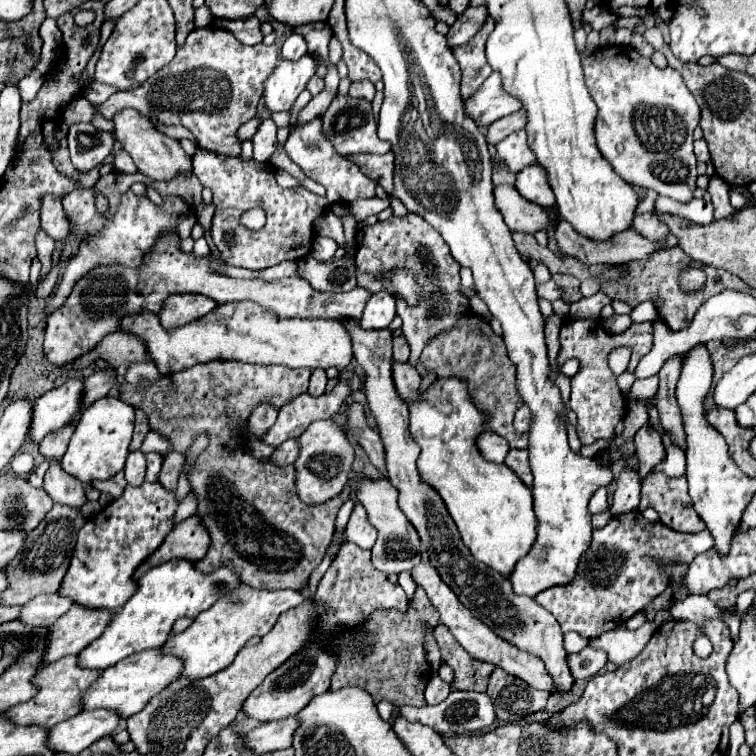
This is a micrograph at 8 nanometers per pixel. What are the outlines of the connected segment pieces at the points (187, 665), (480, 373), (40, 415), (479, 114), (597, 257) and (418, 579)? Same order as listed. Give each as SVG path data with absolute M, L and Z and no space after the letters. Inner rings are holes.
M242 584L240 588L236 588L236 592L228 594L228 600L220 600L220 604L198 614L188 630L172 636L166 642L166 652L180 652L180 658L184 658L182 676L192 680L212 676L222 668L230 666L238 650L252 636L268 634L282 612L296 608L304 602L306 594L300 590L256 590Z
M474 312L472 316L464 316L464 320L456 324L456 328L444 332L444 336L436 336L436 340L432 340L428 348L424 348L422 364L430 368L438 376L438 380L444 380L448 376L456 376L464 380L472 402L486 416L488 430L506 438L512 448L526 448L528 434L518 433L512 426L514 412L522 406L520 398L516 396L516 386L514 386L516 368L508 360L508 354L504 352L502 336L494 334L488 322L484 322Z
M70 378L60 388L54 388L42 394L34 402L34 420L30 436L34 442L40 442L48 432L68 424L76 412L80 412L84 394L84 380Z
M492 72L490 78L480 86L480 90L464 104L468 116L472 116L478 126L490 126L494 120L504 118L522 108L522 102L504 90L500 72Z
M564 220L556 224L556 242L560 252L564 252L566 256L576 256L584 264L596 264L596 262L622 264L630 260L648 258L652 252L658 250L656 244L644 240L644 236L636 234L632 228L608 240L592 240L578 234Z
M420 562L414 570L412 570L412 578L418 586L422 586L428 594L428 598L432 600L432 604L438 608L440 612L440 622L446 624L450 628L450 632L456 636L456 640L462 644L462 648L476 660L484 660L484 662L490 662L494 666L500 666L502 670L510 672L510 674L516 674L518 678L522 678L524 682L528 682L532 688L538 688L538 690L548 690L552 692L552 682L550 682L550 676L544 668L544 662L540 662L536 656L528 654L528 652L520 652L518 648L512 648L512 644L508 644L506 640L500 640L500 636L496 636L490 628L486 628L484 624L480 624L480 620L476 620L468 608L464 608L460 604L460 600L456 598L456 594L442 582L442 578L438 576L436 568L432 568L430 564L424 564Z

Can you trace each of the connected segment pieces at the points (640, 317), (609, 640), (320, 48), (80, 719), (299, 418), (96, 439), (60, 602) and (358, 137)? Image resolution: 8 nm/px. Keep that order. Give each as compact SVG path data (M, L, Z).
M642 302L638 304L634 310L632 310L632 322L652 322L652 312L656 312L654 304L652 302Z
M648 620L638 630L628 630L628 628L620 626L616 630L608 630L602 636L590 640L590 646L606 650L608 660L614 662L616 666L620 666L620 664L630 662L634 656L638 656L644 650L644 646L652 638L654 630L656 630L654 620Z
M317 22L294 28L294 32L300 32L306 38L308 53L316 56L319 63L328 66L328 42L332 38L332 30L328 28L328 22Z
M108 708L80 712L52 728L48 738L48 748L52 748L54 752L78 754L96 740L116 730L120 720L122 720L120 714Z
M340 382L332 388L330 394L324 396L314 398L308 392L304 392L292 398L288 404L280 408L276 424L266 434L262 434L262 442L270 446L280 446L286 438L298 438L312 422L332 418L340 410L348 394L348 384Z
M104 396L82 412L80 422L70 438L68 450L62 456L62 468L84 484L90 480L108 480L124 468L128 456L128 444L134 430L134 408L122 402L118 396Z
M40 594L22 606L20 620L30 626L52 626L62 614L74 606L74 600L62 594Z
M336 96L326 114L322 116L324 122L324 134L336 144L340 154L358 154L358 152L370 152L370 154L384 154L392 148L390 142L384 142L376 134L376 120L372 112L372 104L368 100L358 100L352 96Z

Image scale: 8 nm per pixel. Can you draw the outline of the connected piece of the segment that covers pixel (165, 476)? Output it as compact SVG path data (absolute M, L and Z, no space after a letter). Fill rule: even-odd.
M179 452L169 453L163 460L159 482L167 490L176 490L183 462L184 456Z

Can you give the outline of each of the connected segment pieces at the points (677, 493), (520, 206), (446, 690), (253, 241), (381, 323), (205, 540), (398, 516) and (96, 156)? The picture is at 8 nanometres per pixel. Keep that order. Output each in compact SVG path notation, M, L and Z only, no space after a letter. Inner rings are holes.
M648 472L642 480L640 510L648 506L652 506L660 514L660 520L672 530L700 532L706 528L688 496L686 476L670 478L664 472Z
M496 186L494 196L496 208L502 212L504 222L512 232L536 234L538 230L546 230L554 222L552 210L536 206L530 200L522 198L514 186Z
M434 672L432 678L428 680L428 686L426 686L426 702L428 704L438 704L448 694L450 694L450 686L444 680L440 680L440 676Z
M198 150L192 158L192 164L202 186L212 190L212 202L216 206L212 220L212 240L222 252L226 264L248 270L262 270L276 266L282 260L298 260L310 252L314 240L312 224L322 212L328 210L330 204L326 196L316 196L304 186L280 188L269 163L240 160L240 156ZM256 206L266 212L266 226L262 230L248 230L240 224L240 216ZM226 234L232 236L230 242L226 242Z
M382 290L368 300L360 324L362 328L380 330L380 328L388 328L394 318L396 318L396 300L390 296L390 292Z
M190 516L174 526L174 530L166 536L164 544L136 570L136 578L140 578L148 568L156 564L164 564L172 558L186 558L186 560L202 560L210 548L210 534L202 524L200 516Z
M380 478L374 482L362 480L356 486L356 496L360 504L364 504L368 512L368 520L372 520L372 526L378 530L378 540L372 548L374 566L386 574L400 574L404 570L412 570L420 562L420 538L414 526L408 522L408 518L398 508L396 488L392 488L392 484L386 478Z
M74 124L68 130L70 160L78 172L90 172L112 154L116 144L114 132L98 130L92 124Z

